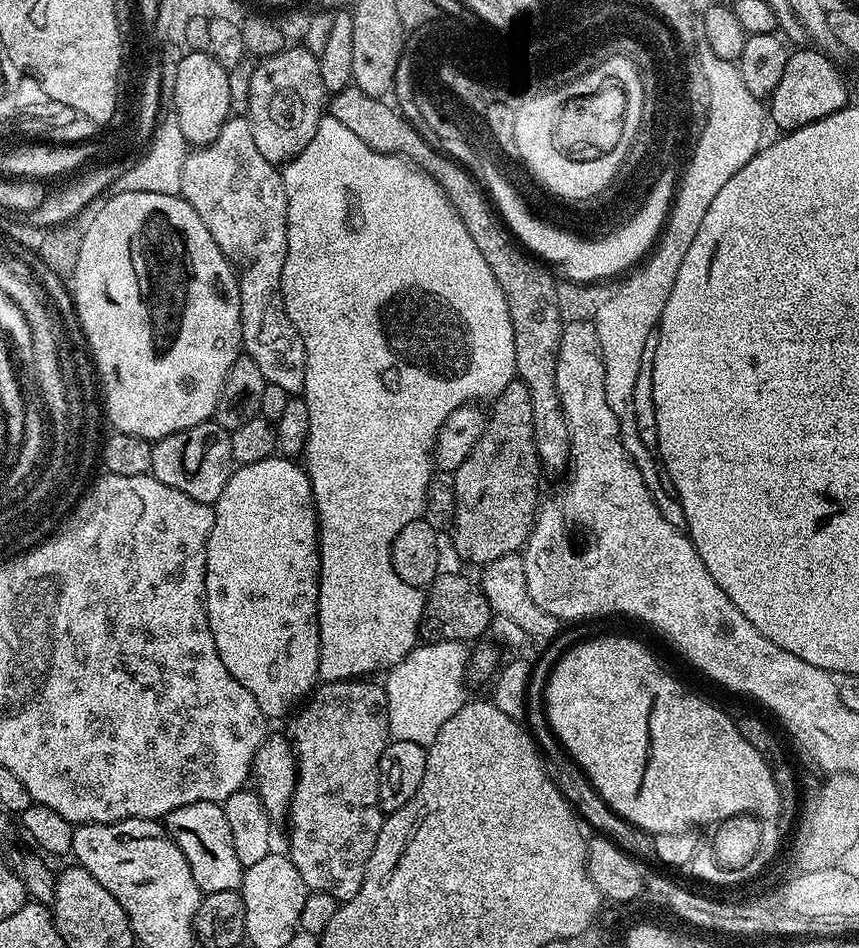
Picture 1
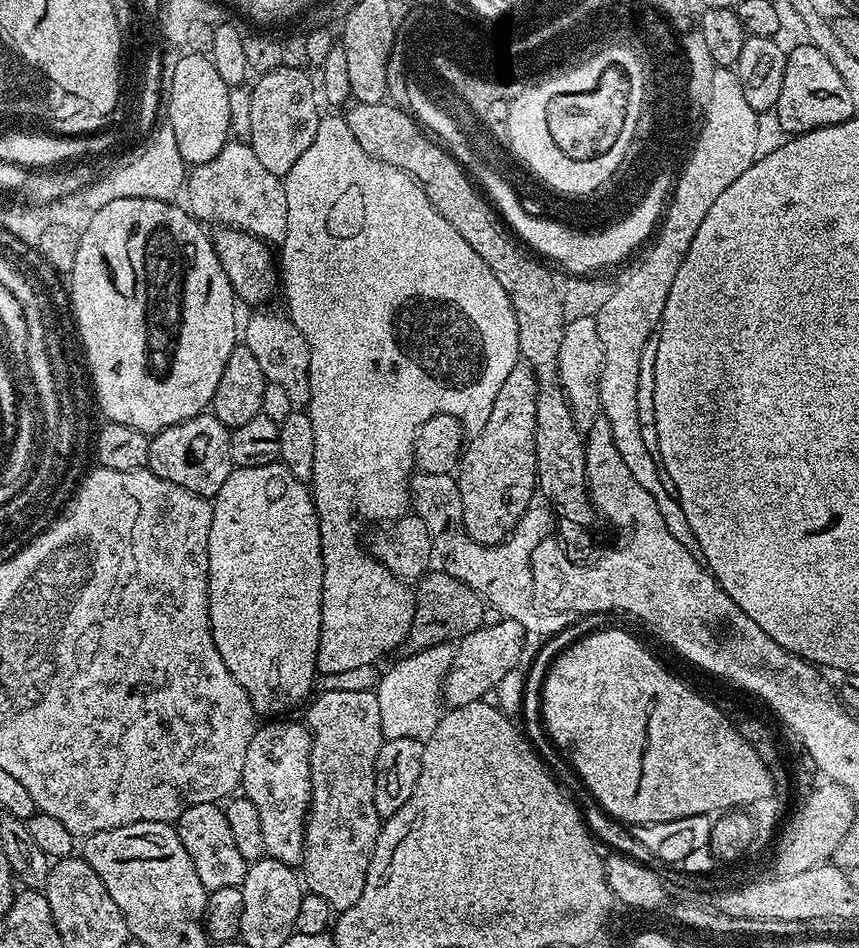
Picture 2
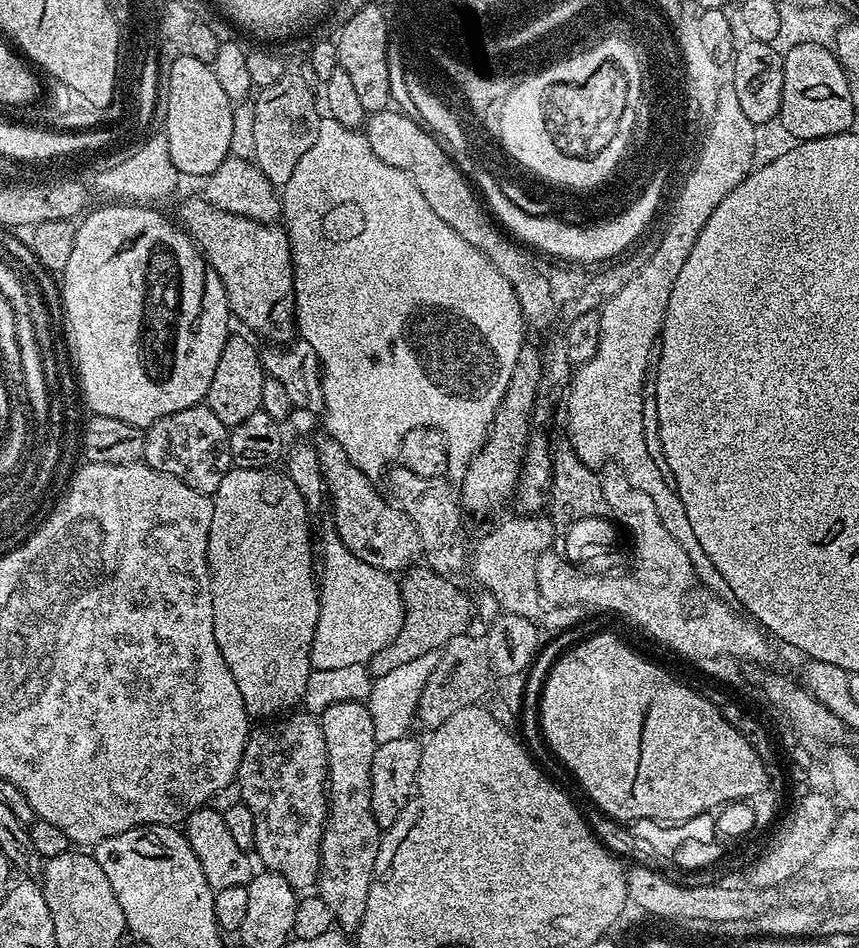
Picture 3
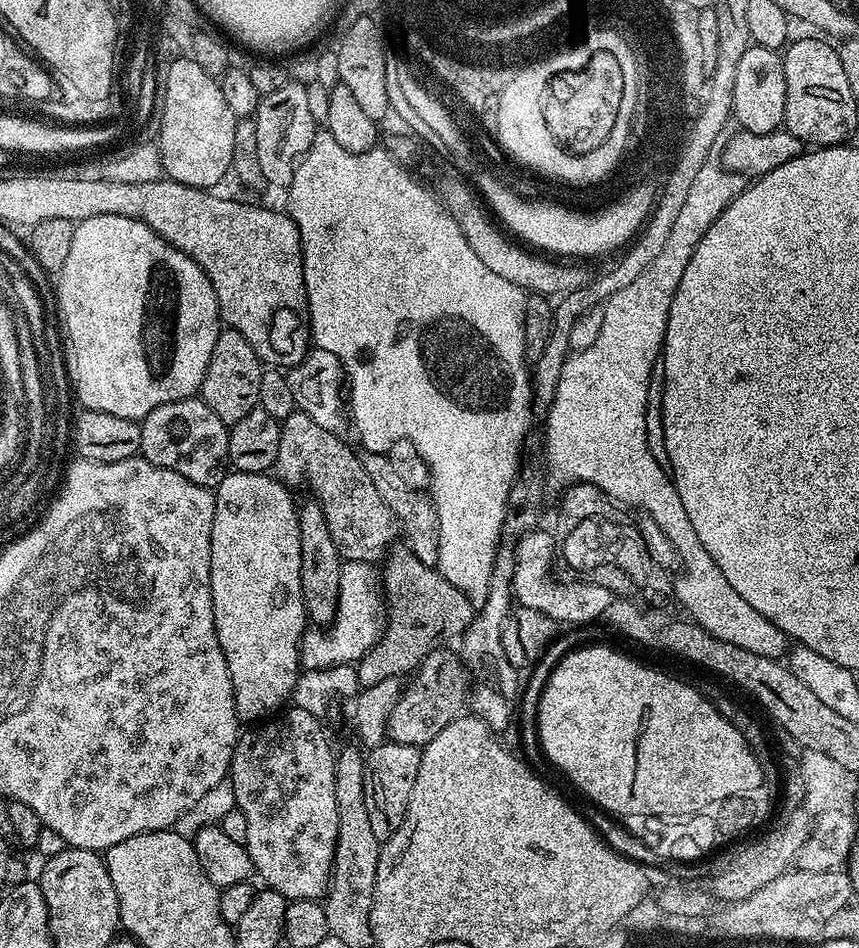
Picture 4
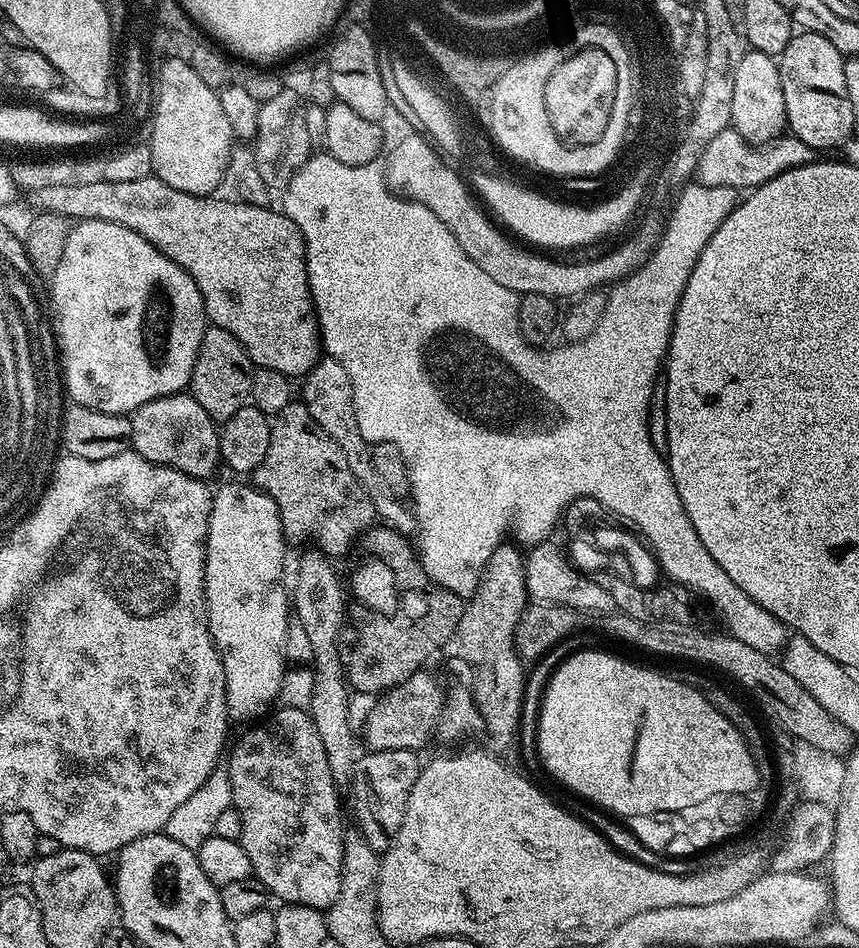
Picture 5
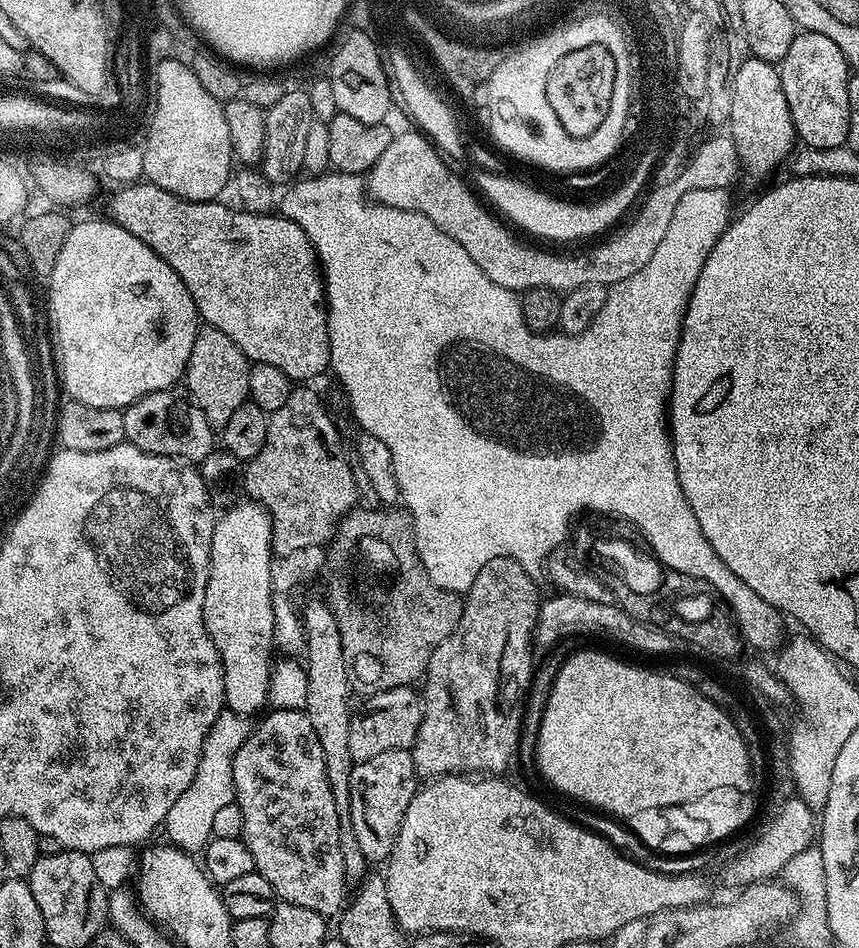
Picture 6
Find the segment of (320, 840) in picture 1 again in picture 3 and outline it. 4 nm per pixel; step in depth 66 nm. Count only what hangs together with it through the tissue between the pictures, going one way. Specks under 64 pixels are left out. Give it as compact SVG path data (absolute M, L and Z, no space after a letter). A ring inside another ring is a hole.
M338 702L319 713L328 759L328 815L321 836L318 894L330 906L333 921L341 929L355 930L366 914L366 898L380 849L382 830L374 822L370 806L370 766L376 753L374 722L364 702Z

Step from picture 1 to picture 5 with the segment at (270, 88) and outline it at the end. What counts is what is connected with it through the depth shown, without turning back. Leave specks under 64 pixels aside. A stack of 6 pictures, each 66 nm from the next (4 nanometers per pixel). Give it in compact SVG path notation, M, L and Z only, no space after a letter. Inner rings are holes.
M286 90L270 102L260 105L258 114L258 130L254 137L254 149L259 173L271 190L283 190L288 187L290 178L298 174L298 170L313 155L314 143L306 130L306 108L301 93Z

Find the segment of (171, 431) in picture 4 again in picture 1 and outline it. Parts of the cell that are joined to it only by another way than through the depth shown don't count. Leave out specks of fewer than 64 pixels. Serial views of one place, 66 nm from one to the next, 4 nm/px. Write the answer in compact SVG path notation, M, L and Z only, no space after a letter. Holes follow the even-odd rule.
M215 419L190 426L190 430L178 430L178 434L170 434L152 446L151 476L158 482L166 482L166 486L174 486L174 490L182 490L182 494L200 504L215 505L222 490L226 490L226 482L230 482L233 471L229 429L217 424Z

